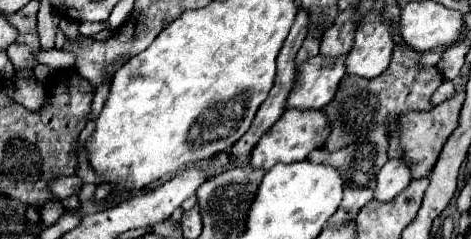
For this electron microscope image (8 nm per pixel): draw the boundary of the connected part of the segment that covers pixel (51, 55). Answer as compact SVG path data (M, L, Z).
M41 50L37 54L37 60L41 64L47 64L47 66L53 66L53 68L73 68L75 66L75 54L73 52L67 52L67 50Z

